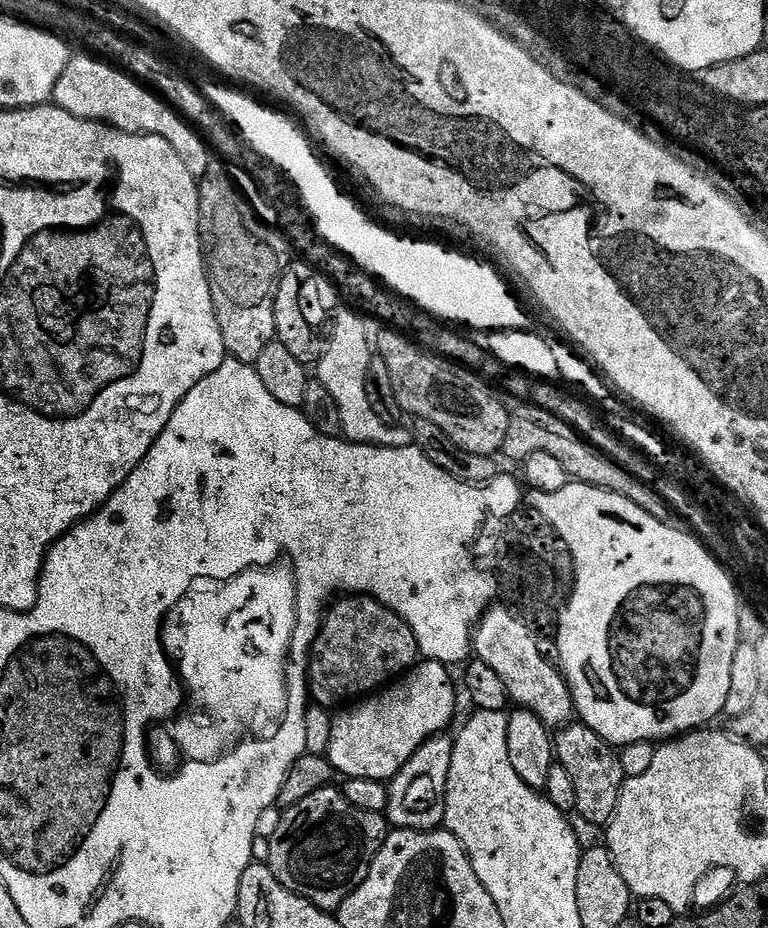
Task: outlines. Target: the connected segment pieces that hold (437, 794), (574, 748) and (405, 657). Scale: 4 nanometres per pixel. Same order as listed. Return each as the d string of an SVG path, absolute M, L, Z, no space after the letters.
M441 734L432 736L418 750L412 752L410 762L398 770L398 774L392 777L388 784L388 810L386 819L393 829L405 828L406 830L418 830L419 832L434 832L443 825L446 814L446 782L450 774L450 758L454 740L451 735Z
M569 722L555 733L554 756L574 781L575 815L581 816L588 824L607 826L616 812L620 791L626 779L620 752L582 722Z
M344 594L325 611L320 633L312 643L308 695L313 705L336 710L403 677L416 667L420 659L414 630L406 626L401 616L370 596Z

